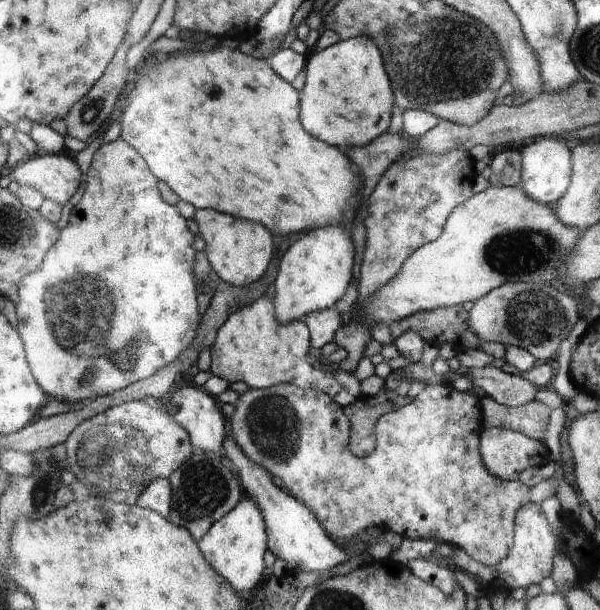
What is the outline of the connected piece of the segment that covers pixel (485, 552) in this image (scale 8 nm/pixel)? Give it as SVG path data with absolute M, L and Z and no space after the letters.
M291 383L269 388L251 388L240 394L236 411L227 420L228 432L241 450L265 467L277 482L283 480L288 492L301 501L320 522L326 533L349 539L366 528L392 530L402 538L434 540L464 550L486 566L495 566L513 544L516 512L527 503L540 504L555 495L552 479L527 487L520 480L502 481L484 465L479 450L482 433L481 398L473 388L459 392L450 385L425 385L405 406L385 413L376 425L374 451L359 458L349 448L349 419L343 407L329 395L314 388L300 389Z

